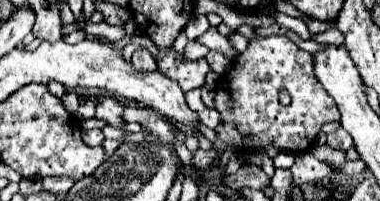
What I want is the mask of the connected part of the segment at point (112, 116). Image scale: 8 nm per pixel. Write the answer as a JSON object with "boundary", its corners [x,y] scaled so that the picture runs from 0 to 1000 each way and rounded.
{"boundary":[[[274,483],[268,512],[253,532],[253,582],[279,602],[284,622],[295,622],[305,642],[321,642],[332,622],[332,602],[321,592],[321,552],[326,552],[326,532],[311,502]]]}

